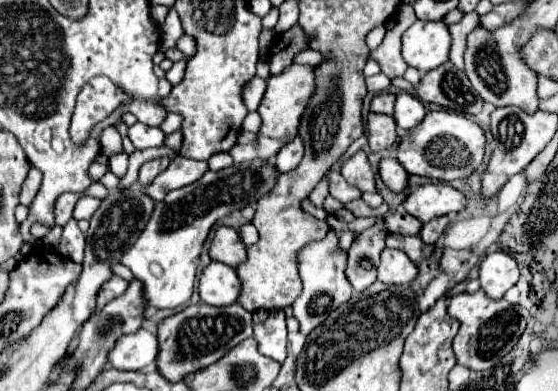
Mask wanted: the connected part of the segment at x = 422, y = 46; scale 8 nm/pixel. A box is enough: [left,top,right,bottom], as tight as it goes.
[402,21,450,73]

